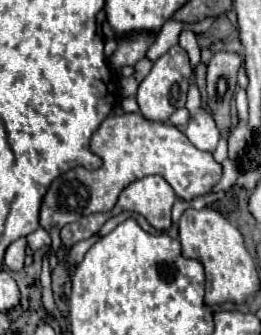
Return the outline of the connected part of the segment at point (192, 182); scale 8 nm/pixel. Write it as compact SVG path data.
M139 113L109 115L93 133L93 139L97 139L97 153L103 153L103 167L97 171L83 167L71 169L65 173L65 177L57 177L43 197L39 223L51 235L53 247L61 245L59 231L63 225L91 213L111 211L121 191L137 179L161 175L179 195L183 195L185 201L189 201L209 193L221 177L221 165L215 163L211 153L193 147L189 139L171 123L153 123L143 119Z

